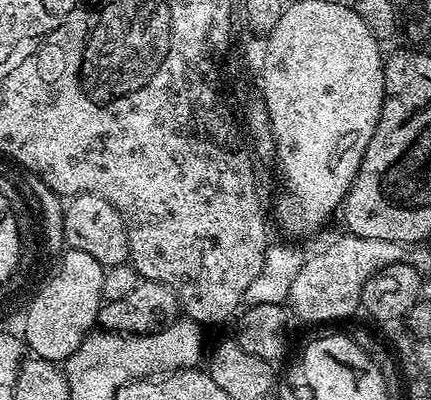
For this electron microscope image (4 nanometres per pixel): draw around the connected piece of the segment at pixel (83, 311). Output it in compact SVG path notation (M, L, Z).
M85 251L58 258L57 268L44 282L42 297L37 297L33 310L25 311L26 348L38 349L44 357L62 357L64 361L77 351L83 338L96 328L99 309L104 305L101 291L104 268L93 255L85 255Z

